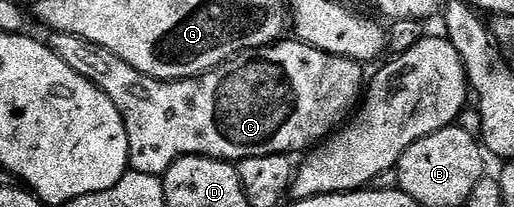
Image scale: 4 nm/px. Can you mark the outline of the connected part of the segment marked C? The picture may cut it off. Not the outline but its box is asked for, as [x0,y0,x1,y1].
[50,34,365,176]

